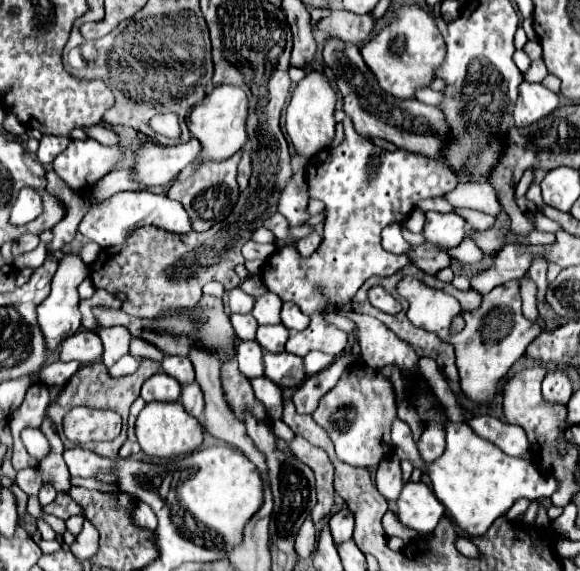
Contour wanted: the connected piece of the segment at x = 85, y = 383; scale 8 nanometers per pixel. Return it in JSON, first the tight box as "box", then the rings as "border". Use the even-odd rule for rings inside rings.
{"box":[49,359,161,459],"border":[[[143,359],[141,365],[139,365],[139,369],[137,369],[133,375],[127,375],[127,377],[111,377],[101,361],[91,363],[91,365],[83,365],[83,367],[69,379],[69,383],[63,387],[61,395],[57,397],[57,401],[55,401],[55,403],[51,405],[51,409],[49,409],[49,415],[51,415],[51,419],[53,419],[53,423],[55,423],[57,433],[61,435],[61,439],[63,439],[63,429],[61,429],[61,427],[63,427],[63,425],[61,425],[61,423],[63,423],[63,417],[65,417],[73,407],[85,405],[85,407],[91,407],[91,409],[111,409],[111,411],[115,411],[115,413],[119,413],[119,415],[123,417],[123,429],[121,429],[119,437],[115,437],[113,441],[107,441],[107,443],[91,443],[91,445],[79,445],[79,447],[89,449],[89,451],[93,451],[93,453],[99,453],[99,455],[103,455],[103,457],[111,457],[111,459],[117,457],[119,447],[121,447],[121,445],[125,443],[125,439],[127,439],[129,407],[131,407],[131,403],[139,397],[139,391],[141,391],[143,381],[149,379],[151,375],[155,375],[159,369],[161,369],[161,365],[159,365],[157,361]]]}

